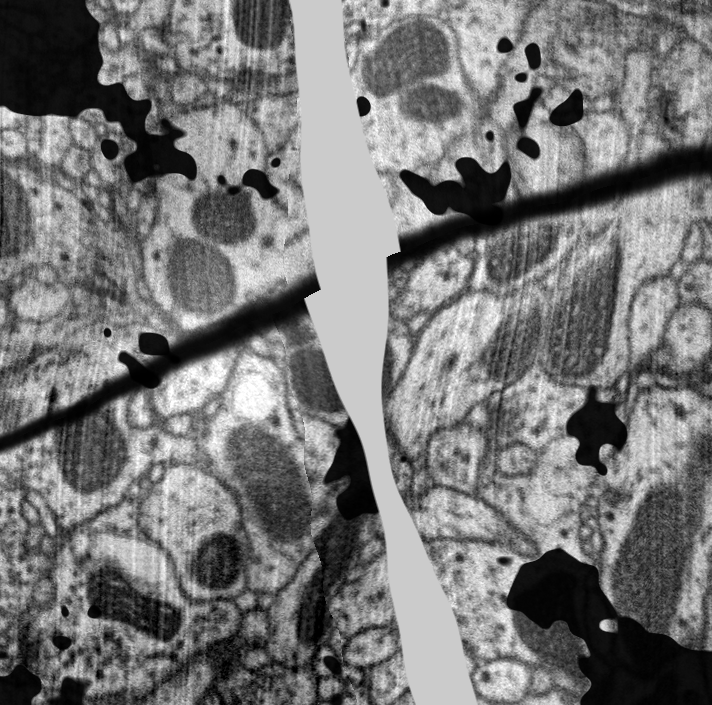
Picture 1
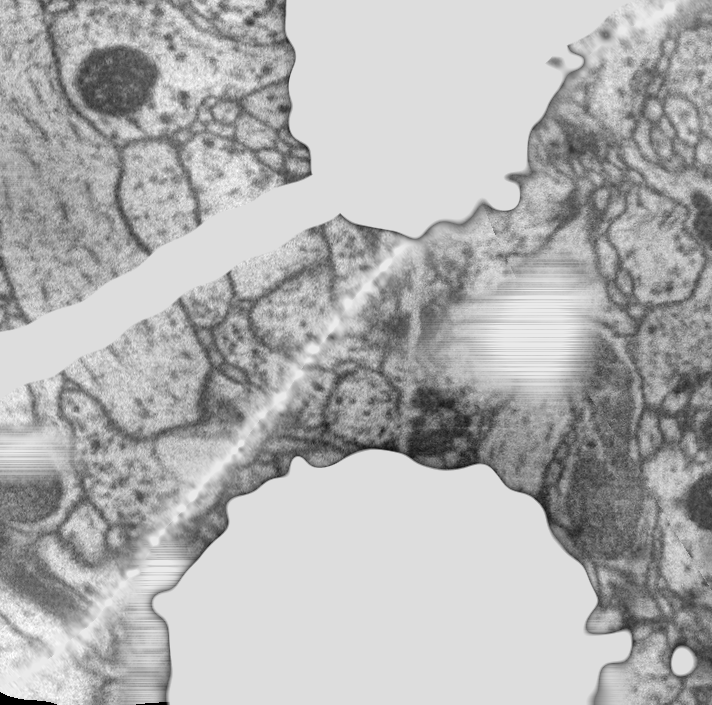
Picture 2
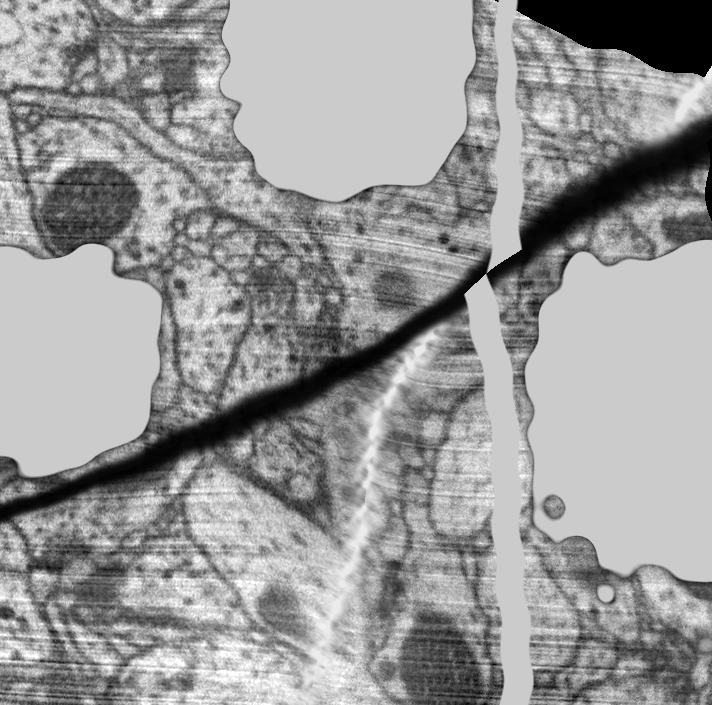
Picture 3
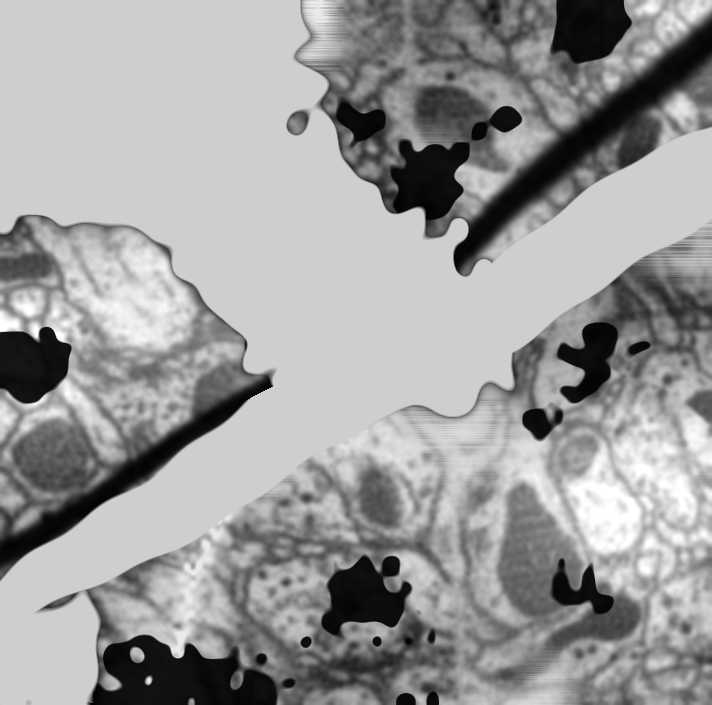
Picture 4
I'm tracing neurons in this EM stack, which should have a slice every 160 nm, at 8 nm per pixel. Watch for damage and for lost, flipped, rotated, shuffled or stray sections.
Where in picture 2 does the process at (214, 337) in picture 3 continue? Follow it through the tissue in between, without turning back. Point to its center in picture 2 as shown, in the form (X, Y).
(238, 198)

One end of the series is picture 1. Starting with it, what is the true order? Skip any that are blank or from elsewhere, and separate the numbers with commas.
1, 4, 3, 2

